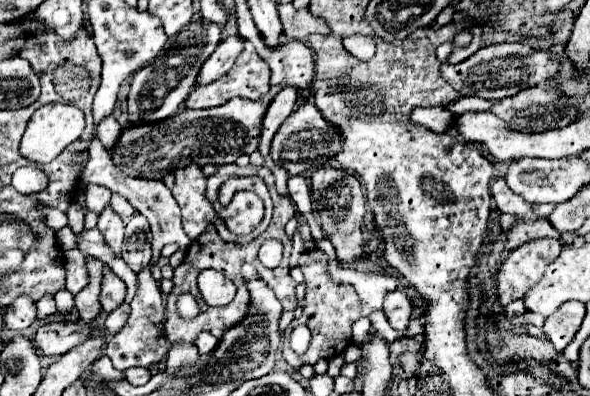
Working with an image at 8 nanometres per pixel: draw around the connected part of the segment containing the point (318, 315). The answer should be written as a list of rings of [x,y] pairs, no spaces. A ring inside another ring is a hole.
[[[319,248],[306,250],[299,259],[300,269],[306,284],[305,300],[307,303],[305,311],[300,317],[300,323],[306,323],[310,327],[312,341],[310,341],[308,351],[302,355],[296,355],[292,349],[286,349],[286,361],[294,369],[298,369],[302,365],[314,365],[318,359],[340,355],[350,345],[352,325],[360,317],[358,293],[354,291],[352,285],[334,285],[328,279],[327,260],[327,256]]]

